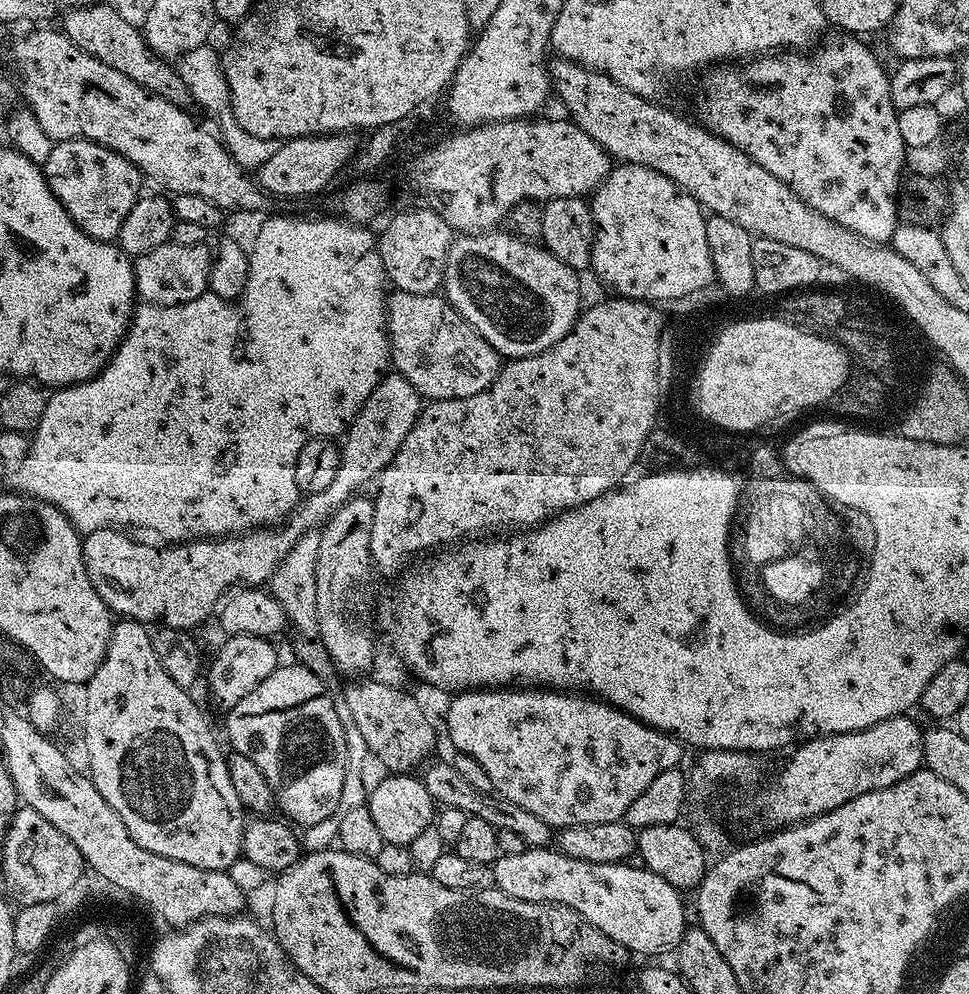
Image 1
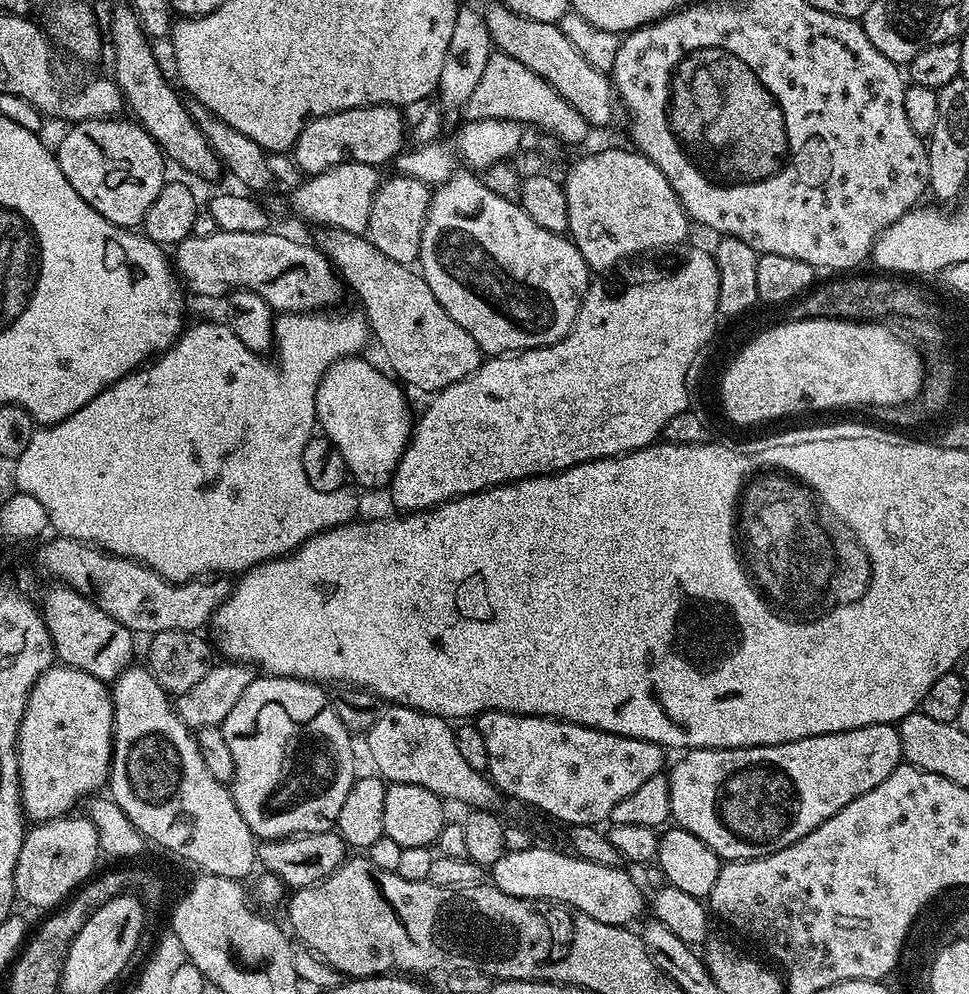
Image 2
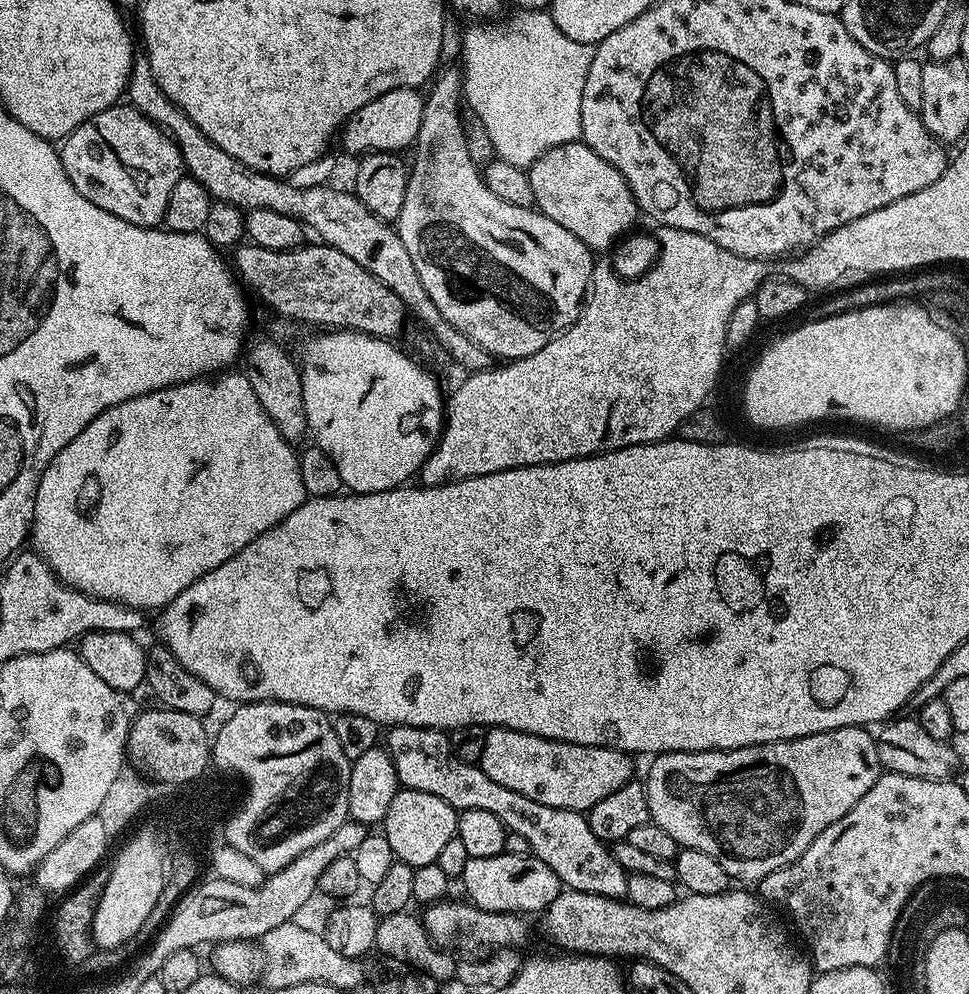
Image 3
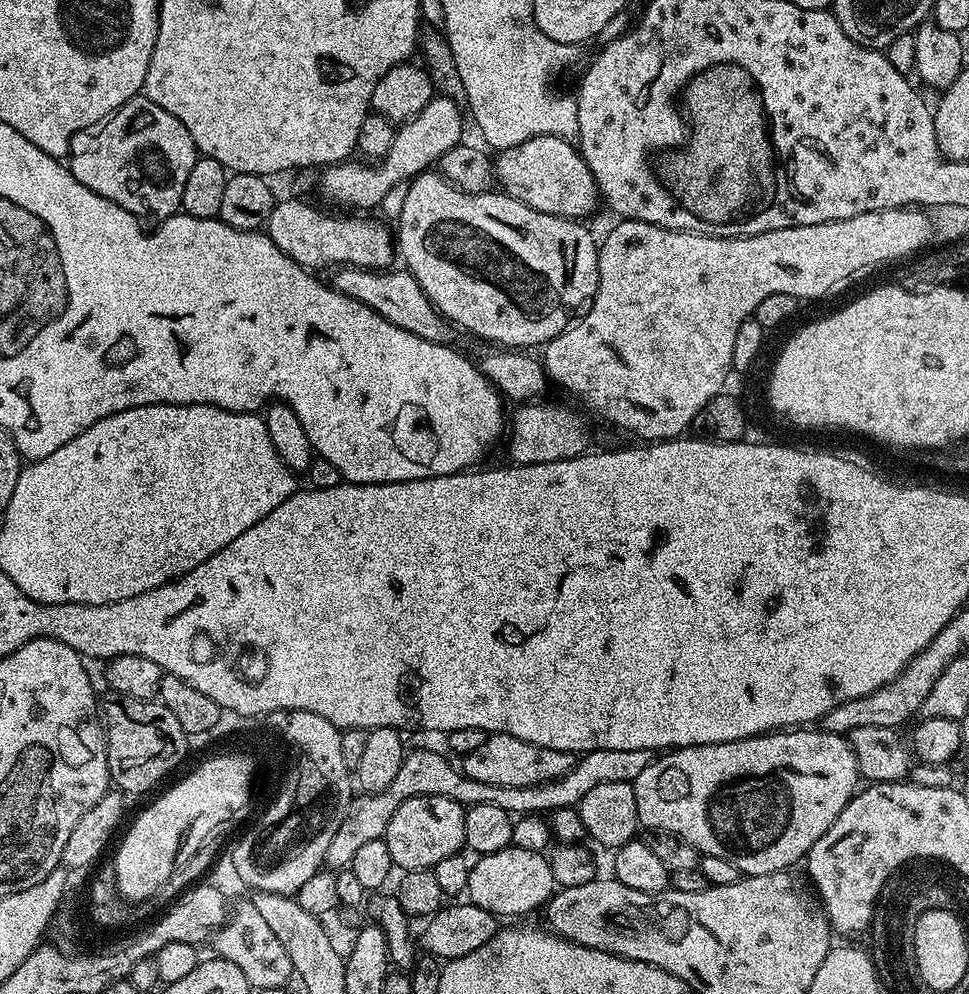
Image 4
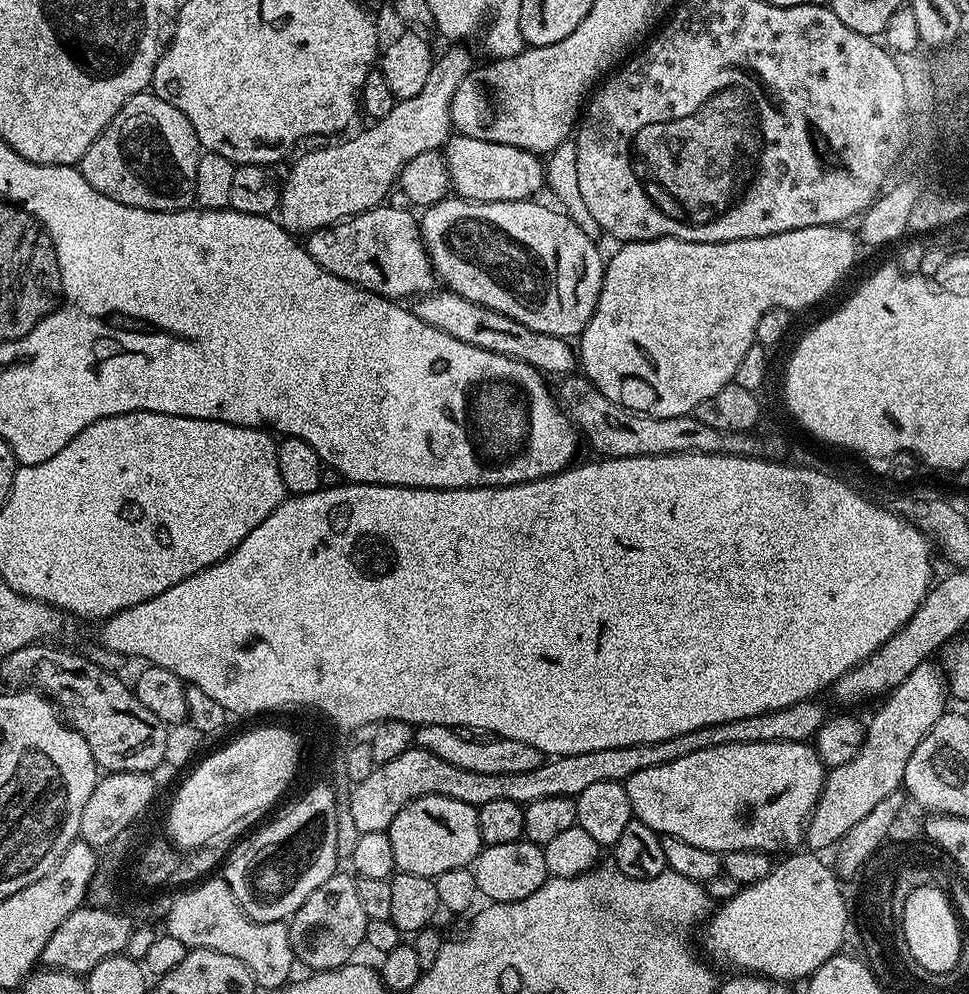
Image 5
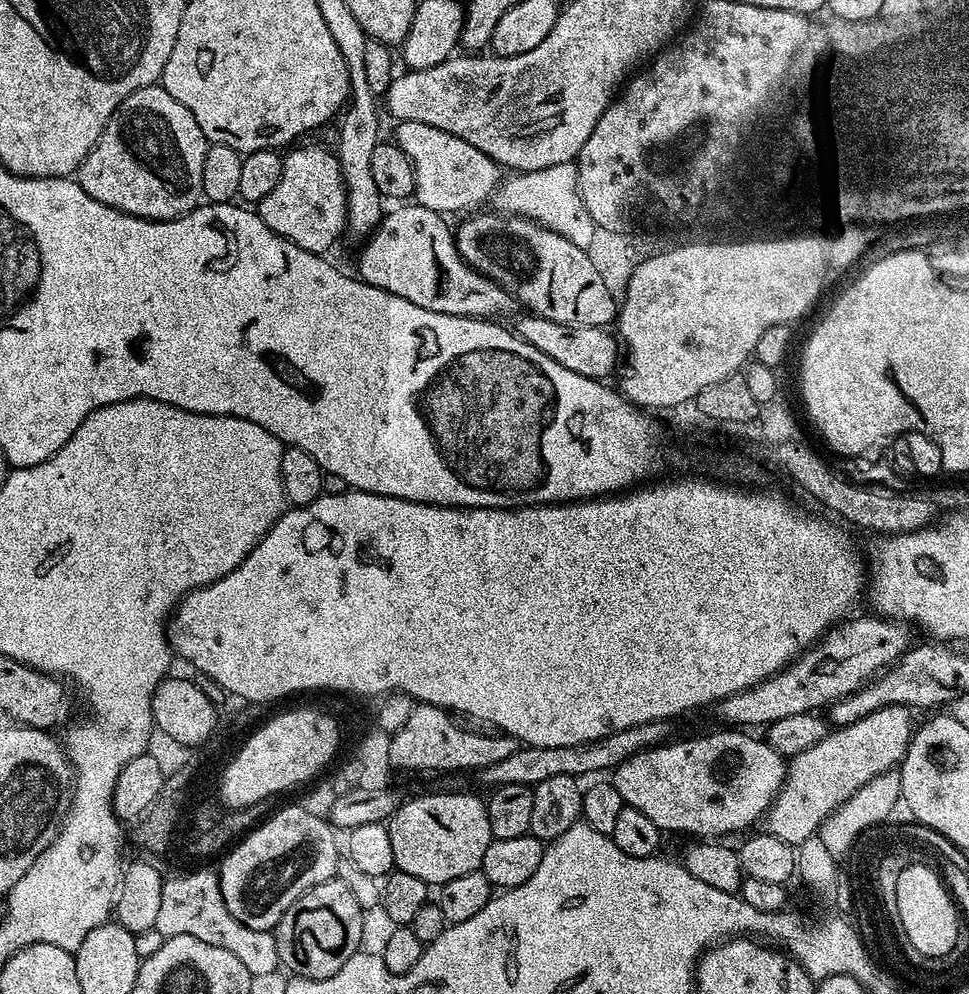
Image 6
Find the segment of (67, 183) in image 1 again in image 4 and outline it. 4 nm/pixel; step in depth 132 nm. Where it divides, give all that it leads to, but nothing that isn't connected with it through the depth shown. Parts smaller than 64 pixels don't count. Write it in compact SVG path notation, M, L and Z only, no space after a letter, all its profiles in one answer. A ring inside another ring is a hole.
M141 94L125 102L95 130L76 132L66 167L86 190L102 194L141 222L159 222L181 211L182 190L197 158L190 130Z

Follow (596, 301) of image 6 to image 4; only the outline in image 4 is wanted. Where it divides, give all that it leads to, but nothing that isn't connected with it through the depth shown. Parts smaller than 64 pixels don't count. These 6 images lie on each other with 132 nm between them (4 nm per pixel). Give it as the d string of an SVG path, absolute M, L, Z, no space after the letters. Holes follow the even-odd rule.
M425 170L407 185L408 193L400 204L400 236L398 232L398 252L404 255L407 271L422 286L422 290L430 297L434 307L444 315L445 320L453 325L461 324L468 332L481 336L484 340L493 340L493 345L503 346L508 350L532 350L532 347L543 346L554 339L573 323L575 308L583 309L596 294L598 282L598 251L597 237L592 237L580 220L567 220L554 214L546 214L526 206L513 196L504 195L503 191L493 190L482 194L470 194L455 188L449 180L432 170Z

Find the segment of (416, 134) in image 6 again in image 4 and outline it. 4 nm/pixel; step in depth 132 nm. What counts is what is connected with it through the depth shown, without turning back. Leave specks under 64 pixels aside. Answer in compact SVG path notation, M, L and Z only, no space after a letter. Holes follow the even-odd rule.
M535 136L513 148L505 148L495 157L496 179L504 195L513 196L539 212L580 220L598 204L598 189L590 166L586 166L580 149L563 136Z

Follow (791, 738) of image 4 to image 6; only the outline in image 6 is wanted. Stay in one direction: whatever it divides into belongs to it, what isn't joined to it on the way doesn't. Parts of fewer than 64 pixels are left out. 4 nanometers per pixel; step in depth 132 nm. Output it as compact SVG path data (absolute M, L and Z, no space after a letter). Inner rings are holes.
M724 730L728 732L712 732L709 736L696 736L693 740L680 740L677 744L665 742L659 748L647 748L645 752L634 754L626 762L622 762L611 773L610 783L618 790L618 794L624 800L625 805L634 810L642 810L654 826L660 828L661 833L685 832L688 838L728 838L731 832L740 832L743 828L748 828L756 819L763 817L772 804L772 799L780 792L780 787L784 784L784 773L786 771L785 757L779 756L776 751L769 746L767 739L760 738L755 740L755 735L749 734L744 730Z

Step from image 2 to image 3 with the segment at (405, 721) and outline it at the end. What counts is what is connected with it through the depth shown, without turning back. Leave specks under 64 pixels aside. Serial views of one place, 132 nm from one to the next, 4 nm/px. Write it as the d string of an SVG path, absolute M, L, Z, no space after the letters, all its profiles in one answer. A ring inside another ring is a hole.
M395 725L387 731L384 744L403 787L434 794L460 812L466 809L490 810L490 814L497 815L509 832L521 834L530 843L533 855L550 866L567 889L602 894L612 899L627 897L629 873L619 866L605 841L590 830L583 813L544 806L491 781L479 765L466 764L454 757L448 735L441 729Z

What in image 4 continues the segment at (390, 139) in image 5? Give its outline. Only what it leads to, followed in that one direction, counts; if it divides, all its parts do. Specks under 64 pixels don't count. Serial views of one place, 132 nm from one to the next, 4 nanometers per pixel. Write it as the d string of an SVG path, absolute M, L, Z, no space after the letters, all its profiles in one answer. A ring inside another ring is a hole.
M436 94L425 108L418 113L413 120L403 121L396 128L396 137L387 151L384 159L375 161L374 163L366 163L360 160L341 161L337 165L329 165L323 169L318 180L319 191L322 190L323 196L342 206L354 206L356 210L364 210L360 208L376 207L400 182L415 179L428 167L431 167L442 154L446 154L446 150L450 150L453 146L461 143L465 139L464 136L464 116L461 105L454 103L450 98Z

